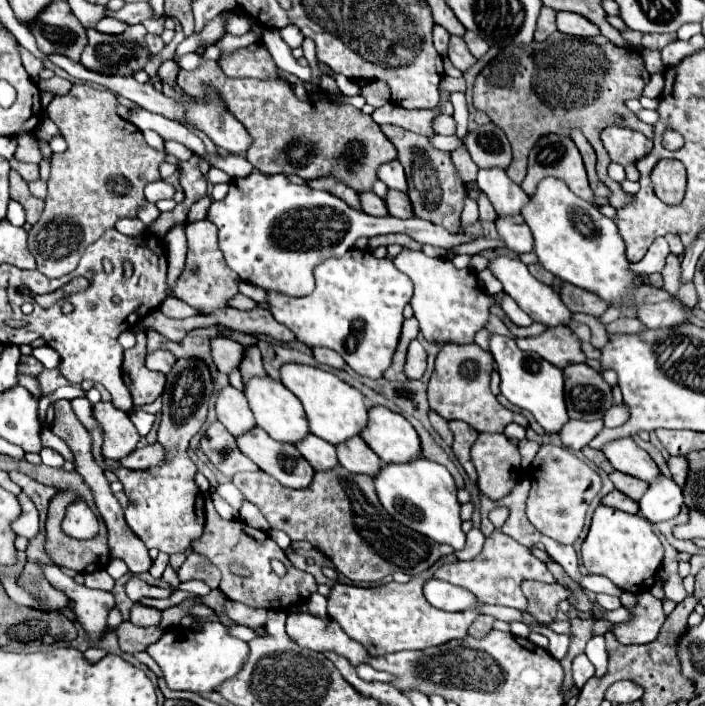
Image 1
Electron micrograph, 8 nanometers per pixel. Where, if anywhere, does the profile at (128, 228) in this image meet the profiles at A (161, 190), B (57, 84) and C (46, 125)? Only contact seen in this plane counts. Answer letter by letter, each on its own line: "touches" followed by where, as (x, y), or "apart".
A: touches (146, 185)
B: touches (65, 94)
C: touches (53, 122)

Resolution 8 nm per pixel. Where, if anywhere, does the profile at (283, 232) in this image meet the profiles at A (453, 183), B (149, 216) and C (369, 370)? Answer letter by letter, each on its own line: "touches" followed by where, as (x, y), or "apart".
A: touches (437, 224)
B: apart
C: touches (313, 276)

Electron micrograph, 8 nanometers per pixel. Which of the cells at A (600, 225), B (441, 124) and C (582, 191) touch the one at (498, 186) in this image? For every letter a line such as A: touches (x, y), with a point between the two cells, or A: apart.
A: touches (524, 206)
B: apart
C: touches (524, 191)

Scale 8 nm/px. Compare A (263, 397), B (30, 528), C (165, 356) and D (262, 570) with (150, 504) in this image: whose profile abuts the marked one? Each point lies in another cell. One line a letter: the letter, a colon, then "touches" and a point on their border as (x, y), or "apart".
A: apart
B: apart
C: touches (171, 367)
D: touches (204, 524)

